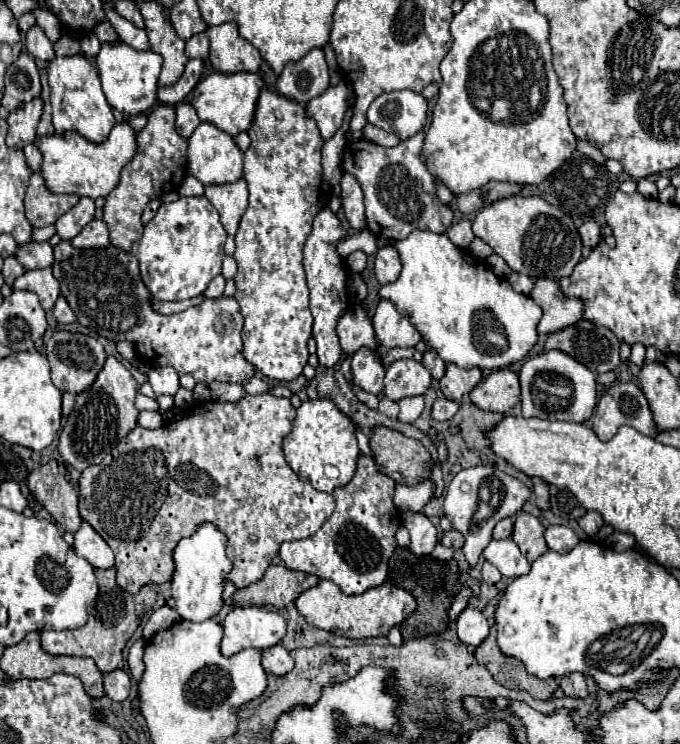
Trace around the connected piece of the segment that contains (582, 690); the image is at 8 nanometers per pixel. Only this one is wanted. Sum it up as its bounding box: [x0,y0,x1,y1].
[560,674,588,698]

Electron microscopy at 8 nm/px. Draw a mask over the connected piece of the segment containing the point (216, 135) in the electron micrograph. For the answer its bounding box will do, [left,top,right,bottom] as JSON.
[188,122,242,186]

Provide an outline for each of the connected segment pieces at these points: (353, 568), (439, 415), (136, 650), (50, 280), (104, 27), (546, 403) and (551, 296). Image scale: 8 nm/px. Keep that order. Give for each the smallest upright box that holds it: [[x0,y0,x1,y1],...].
[[280,456,400,594],[432,398,460,420],[128,640,144,682],[14,268,60,310],[94,22,118,44],[520,350,596,422],[530,278,584,334]]

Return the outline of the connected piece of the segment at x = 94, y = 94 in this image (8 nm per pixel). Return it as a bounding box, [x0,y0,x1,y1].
[48,56,116,142]

